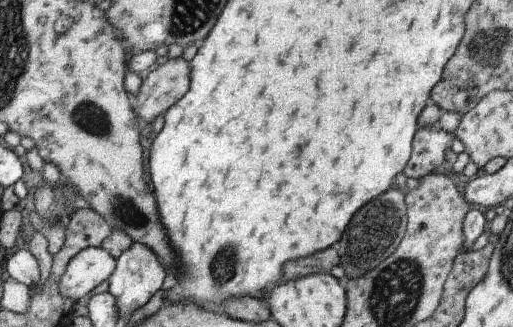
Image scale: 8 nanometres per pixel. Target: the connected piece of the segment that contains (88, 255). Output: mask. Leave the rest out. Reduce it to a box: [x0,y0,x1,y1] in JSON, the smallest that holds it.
[59,246,117,301]

